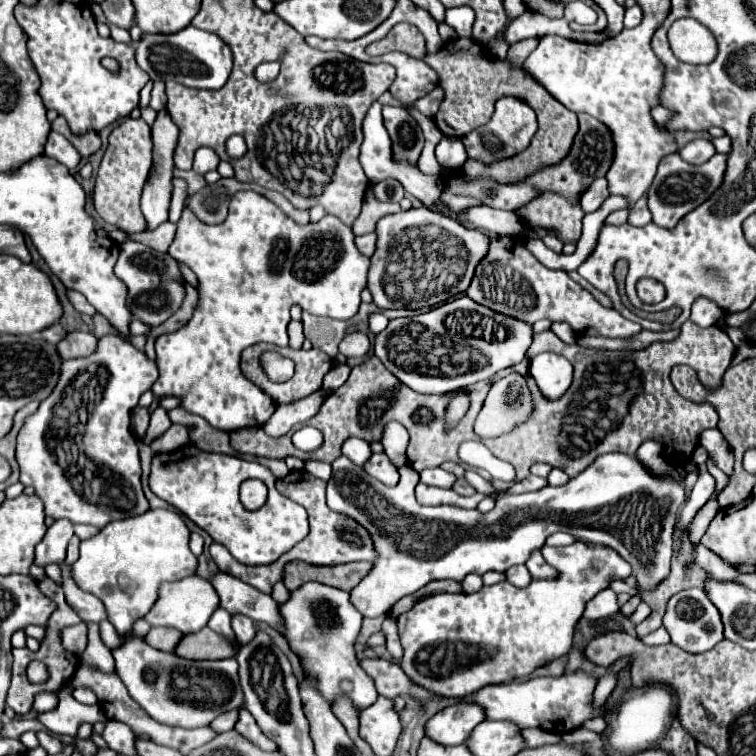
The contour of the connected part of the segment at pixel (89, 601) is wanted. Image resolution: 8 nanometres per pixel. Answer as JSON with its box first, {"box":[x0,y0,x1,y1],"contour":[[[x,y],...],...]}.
{"box":[62,565,106,623],"contour":[[[64,565],[62,567],[62,575],[64,575],[64,595],[68,605],[80,615],[80,619],[84,623],[100,623],[106,621],[106,609],[102,605],[102,601],[82,589],[78,589],[78,585],[74,585],[72,577],[70,577],[70,567]]]}

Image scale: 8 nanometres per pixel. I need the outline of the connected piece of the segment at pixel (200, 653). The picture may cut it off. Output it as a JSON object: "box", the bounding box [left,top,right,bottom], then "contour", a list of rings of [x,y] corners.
{"box":[174,629,234,659],"contour":[[[202,629],[194,635],[184,635],[180,643],[174,649],[174,655],[184,659],[226,659],[234,655],[234,647],[228,641],[222,641],[218,633],[212,633],[212,629]]]}

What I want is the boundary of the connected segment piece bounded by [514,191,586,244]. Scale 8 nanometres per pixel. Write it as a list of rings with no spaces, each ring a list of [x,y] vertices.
[[[544,191],[530,203],[514,211],[518,219],[528,227],[542,227],[554,233],[562,243],[577,243],[582,231],[584,211],[580,203],[572,203],[568,197],[556,191]]]

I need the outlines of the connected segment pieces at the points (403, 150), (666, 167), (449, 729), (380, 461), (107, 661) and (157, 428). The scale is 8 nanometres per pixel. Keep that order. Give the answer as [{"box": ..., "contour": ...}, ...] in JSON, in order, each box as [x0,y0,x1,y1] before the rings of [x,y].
[{"box":[384,107,424,163],"contour":[[[384,107],[384,125],[392,139],[394,161],[416,163],[424,145],[424,137],[416,121],[408,115],[404,107]]]},{"box":[648,153,726,229],"contour":[[[678,153],[666,155],[660,161],[658,173],[648,189],[648,209],[652,213],[652,223],[658,227],[664,227],[664,229],[674,229],[676,223],[688,211],[696,209],[696,205],[706,201],[706,197],[710,197],[710,193],[714,193],[714,189],[718,189],[718,185],[722,183],[724,169],[726,169],[726,155],[718,155],[718,153],[702,165],[690,165],[690,163],[682,161],[682,157]]]},{"box":[424,703,484,745],"contour":[[[456,703],[438,711],[430,721],[426,721],[424,735],[438,745],[460,745],[480,721],[484,721],[482,707]]]},{"box":[364,453,398,487],"contour":[[[384,453],[372,455],[370,461],[364,465],[364,469],[366,469],[366,473],[370,473],[372,477],[376,477],[378,481],[382,481],[388,487],[394,487],[398,483],[398,471]]]},{"box":[80,625,114,673],"contour":[[[88,625],[88,647],[80,655],[80,661],[102,673],[114,673],[114,657],[110,649],[106,649],[106,645],[100,641],[98,625]]]},{"box":[142,407,172,445],"contour":[[[156,407],[156,411],[152,413],[152,419],[150,419],[148,431],[146,431],[146,435],[142,437],[142,441],[144,441],[146,445],[150,445],[150,443],[152,443],[156,437],[160,437],[160,435],[170,427],[170,425],[172,425],[172,423],[170,423],[166,411],[160,409],[160,407]]]}]

